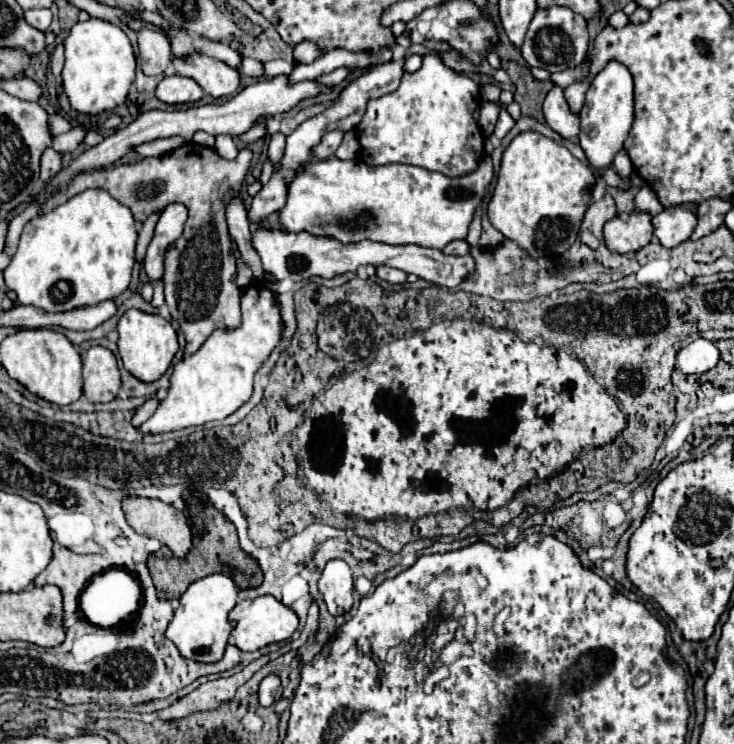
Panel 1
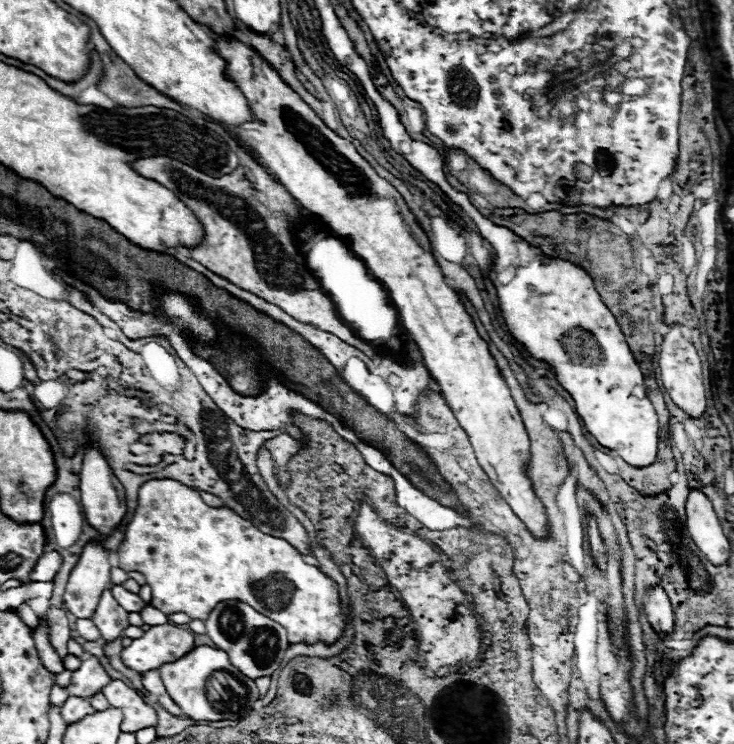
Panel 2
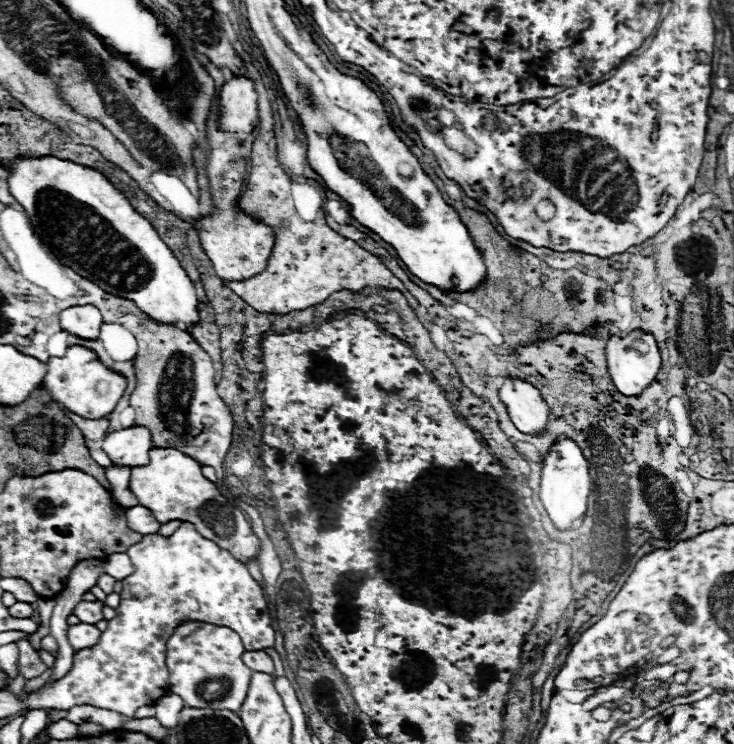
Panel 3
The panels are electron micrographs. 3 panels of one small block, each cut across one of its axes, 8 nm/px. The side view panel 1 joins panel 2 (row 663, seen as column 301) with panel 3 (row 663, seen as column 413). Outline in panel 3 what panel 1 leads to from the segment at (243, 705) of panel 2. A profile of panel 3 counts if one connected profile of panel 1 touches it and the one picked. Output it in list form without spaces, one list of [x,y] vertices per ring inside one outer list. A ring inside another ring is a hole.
[[[206,622],[180,624],[166,642],[166,668],[170,674],[170,692],[178,694],[190,708],[226,708],[230,712],[238,712],[248,694],[252,676],[252,670],[242,662],[242,652],[244,646],[240,642],[240,636],[226,626],[214,626]]]

